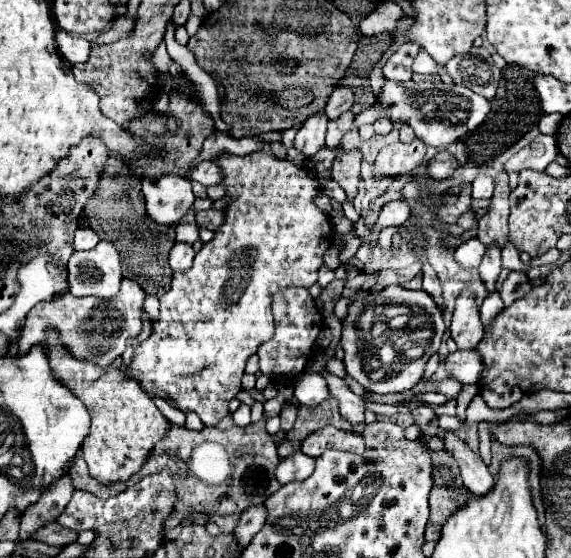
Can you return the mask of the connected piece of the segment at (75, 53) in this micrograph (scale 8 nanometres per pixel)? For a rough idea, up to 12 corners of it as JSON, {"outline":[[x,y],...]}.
{"outline":[[56,33],[60,55],[76,65],[90,53],[90,41]]}

